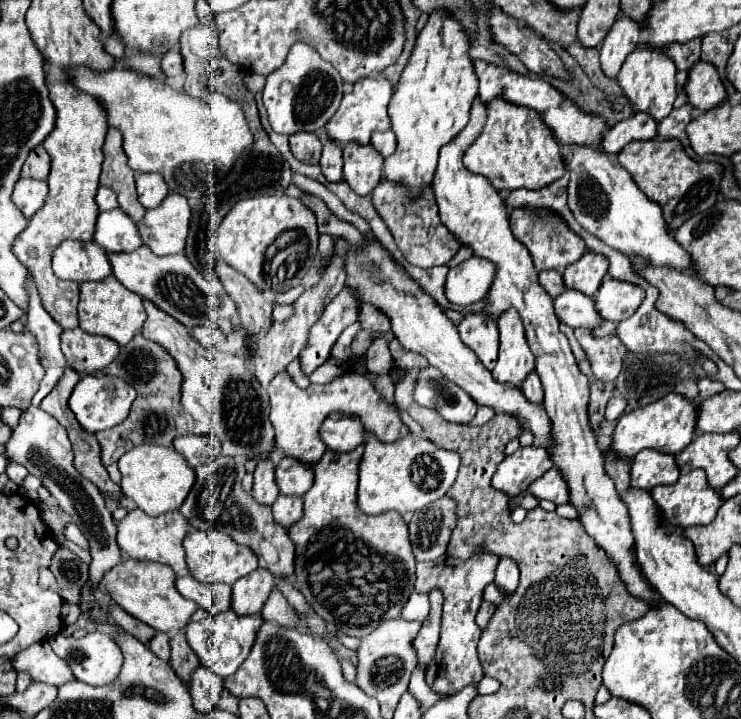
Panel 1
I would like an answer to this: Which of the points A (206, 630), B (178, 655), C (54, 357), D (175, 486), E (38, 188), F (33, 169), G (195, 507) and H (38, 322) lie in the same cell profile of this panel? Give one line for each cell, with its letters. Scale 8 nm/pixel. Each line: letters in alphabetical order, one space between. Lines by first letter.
A
B
C H
D
E
F
G

